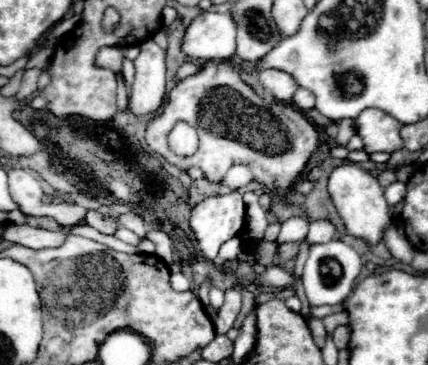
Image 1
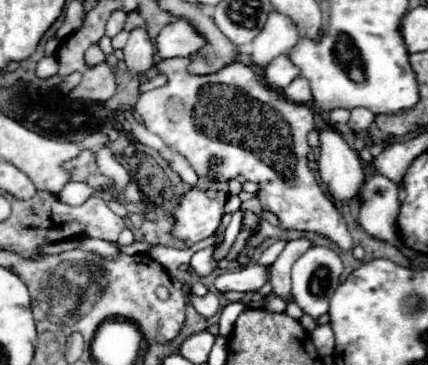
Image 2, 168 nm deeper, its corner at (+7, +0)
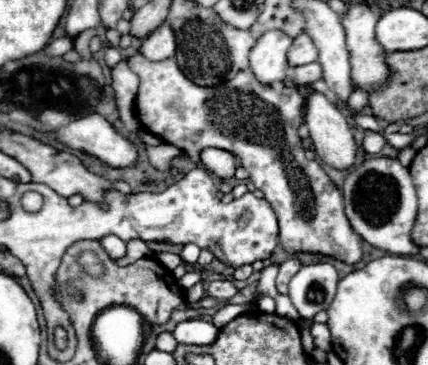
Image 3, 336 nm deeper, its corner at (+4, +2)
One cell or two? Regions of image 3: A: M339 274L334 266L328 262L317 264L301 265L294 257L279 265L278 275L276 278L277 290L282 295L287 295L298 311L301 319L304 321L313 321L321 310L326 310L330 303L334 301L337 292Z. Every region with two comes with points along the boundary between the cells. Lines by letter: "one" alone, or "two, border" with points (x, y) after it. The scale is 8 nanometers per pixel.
A: two, border (301, 265), (288, 282), (287, 294)

